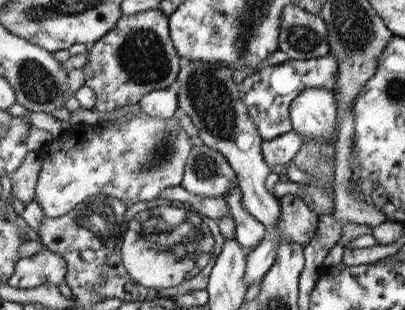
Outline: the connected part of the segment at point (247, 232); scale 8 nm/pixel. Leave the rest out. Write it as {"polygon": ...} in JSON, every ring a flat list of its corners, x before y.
{"polygon":[[237,184,236,189,228,191,222,199,235,225,233,237,242,246,244,254,248,255,248,251,264,237,265,227,243,209,241,192]]}

